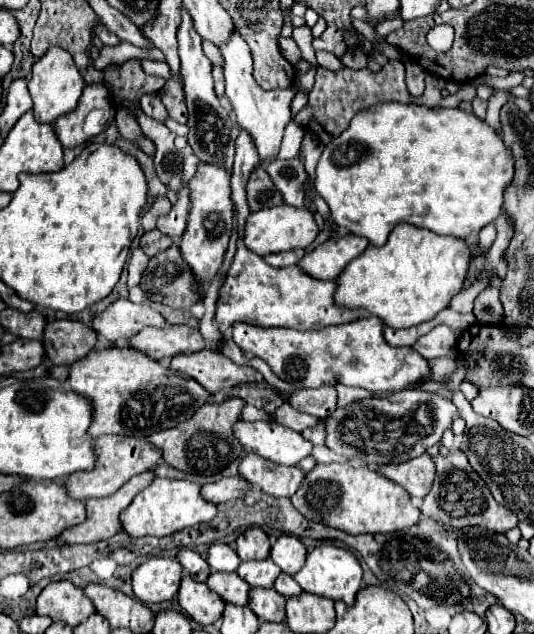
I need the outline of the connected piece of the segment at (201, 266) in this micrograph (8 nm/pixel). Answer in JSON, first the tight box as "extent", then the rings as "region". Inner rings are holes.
{"extent":[180,161,232,283],"region":[[[200,161],[200,169],[192,177],[190,191],[192,191],[192,209],[188,215],[188,227],[180,241],[180,253],[186,263],[192,267],[194,275],[210,283],[222,265],[224,251],[228,247],[232,235],[232,199],[230,199],[230,171],[220,169],[216,165],[208,165]]]}

